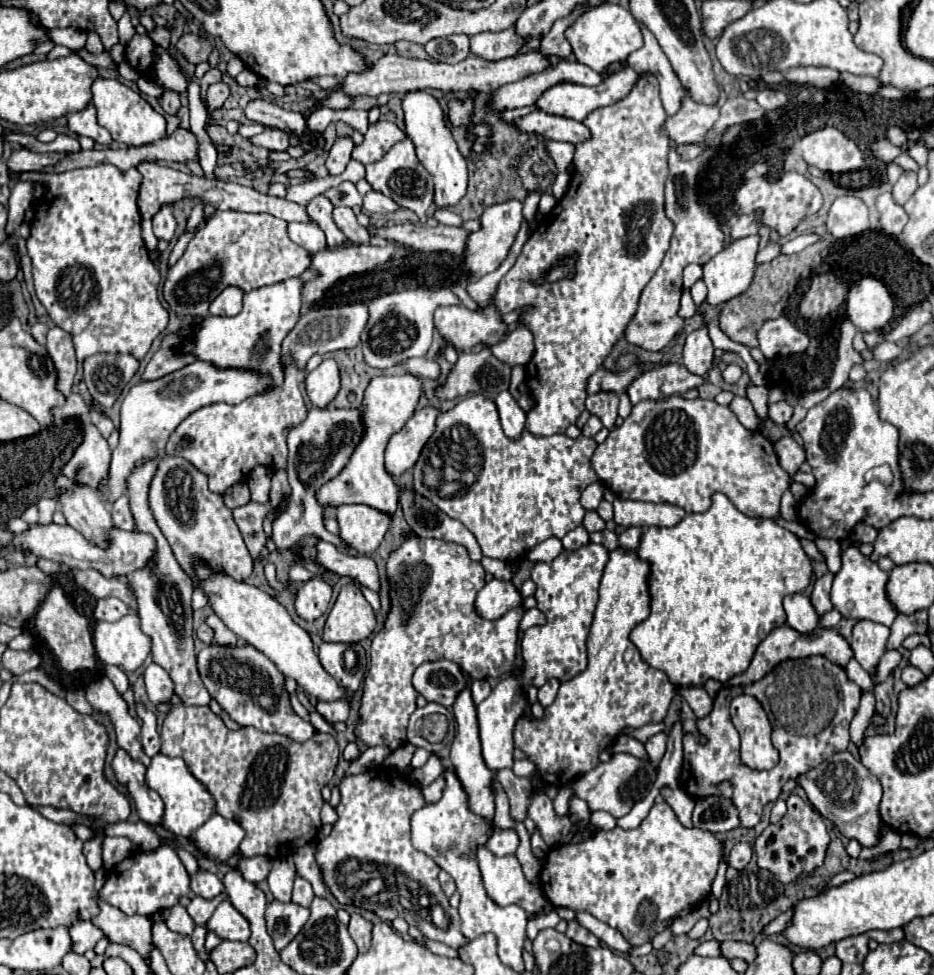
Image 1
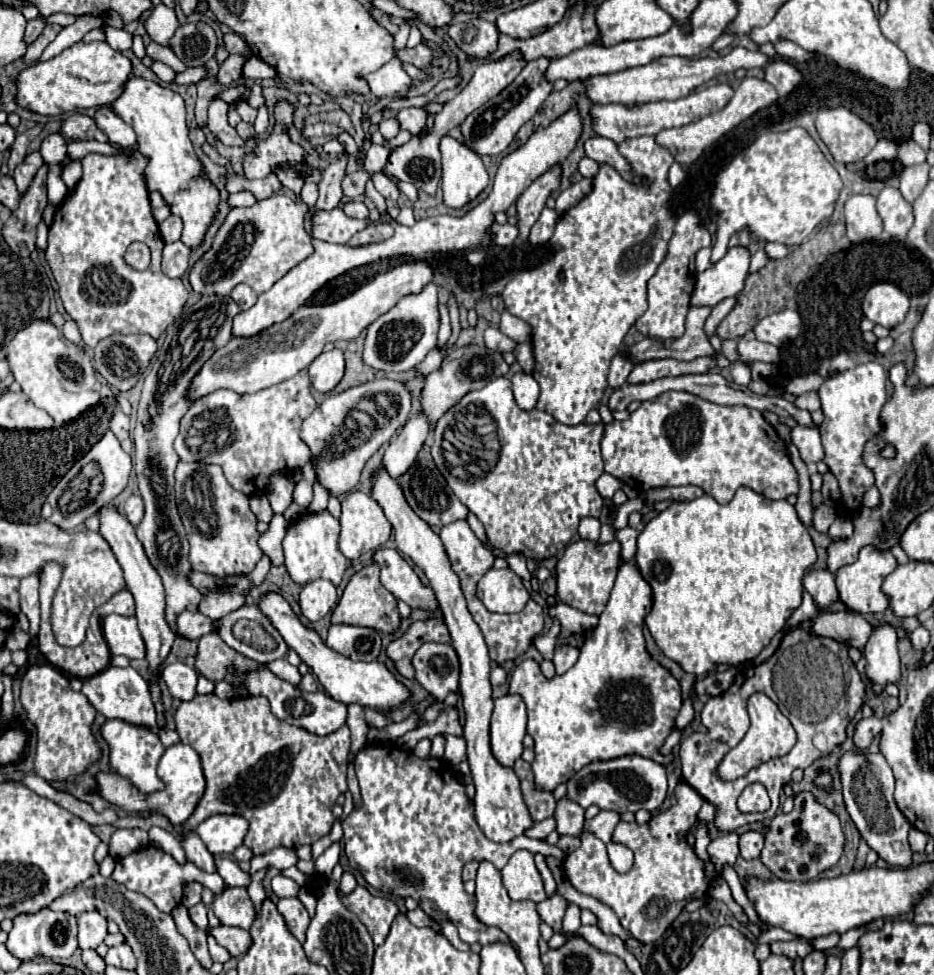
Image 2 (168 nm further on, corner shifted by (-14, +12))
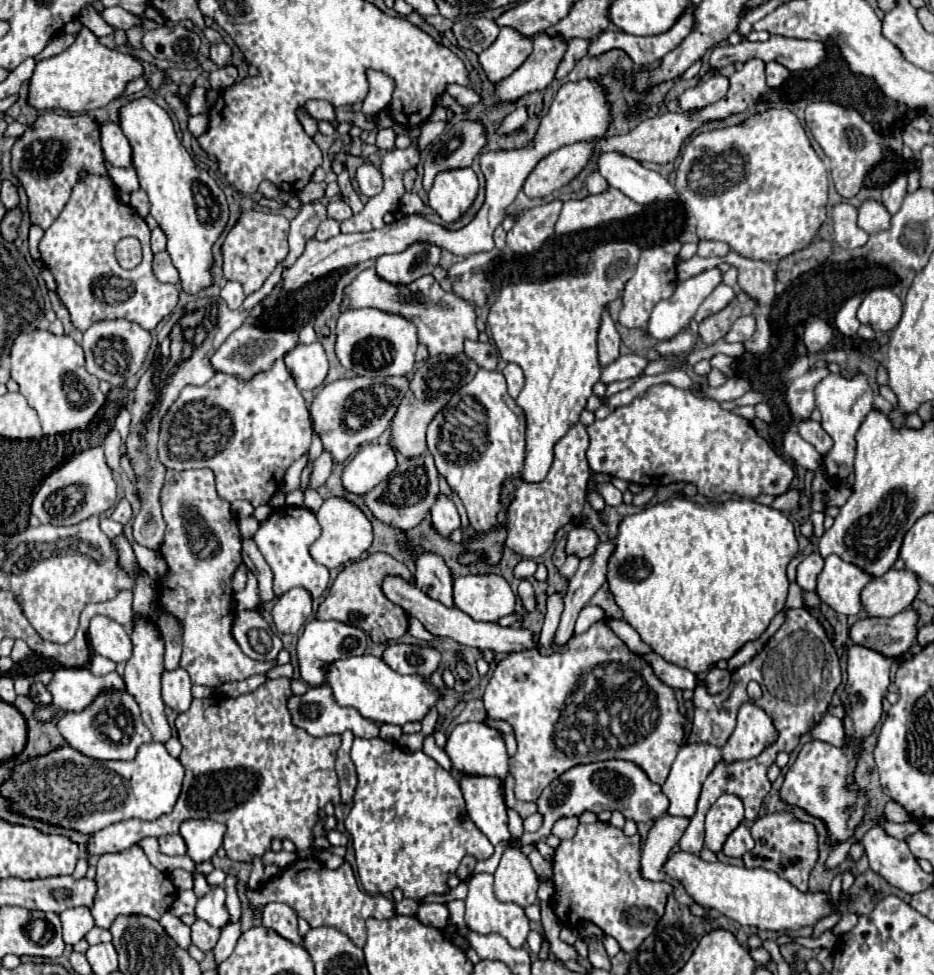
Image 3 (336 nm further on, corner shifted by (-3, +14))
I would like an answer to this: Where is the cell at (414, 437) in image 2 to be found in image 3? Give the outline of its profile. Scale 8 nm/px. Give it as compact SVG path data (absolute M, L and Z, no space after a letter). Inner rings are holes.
M364 445L344 467L342 487L354 495L366 495L396 469L396 455L388 445Z

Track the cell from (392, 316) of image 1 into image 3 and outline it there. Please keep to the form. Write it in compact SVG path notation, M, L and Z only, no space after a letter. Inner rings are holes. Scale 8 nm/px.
M356 309L342 313L336 321L336 357L342 367L360 377L374 379L408 375L414 369L416 347L416 325L392 313L380 313L378 309Z

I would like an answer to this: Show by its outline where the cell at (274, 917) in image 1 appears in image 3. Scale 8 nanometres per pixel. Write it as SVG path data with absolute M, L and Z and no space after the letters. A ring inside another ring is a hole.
M280 903L266 905L262 913L262 925L296 945L302 943L302 937L298 933L298 917L296 913L292 913L292 909L288 909L288 905Z

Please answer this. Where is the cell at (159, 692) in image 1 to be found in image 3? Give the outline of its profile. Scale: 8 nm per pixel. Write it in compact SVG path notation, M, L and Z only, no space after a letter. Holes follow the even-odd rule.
M184 669L164 671L164 675L162 675L162 697L164 697L164 703L172 711L184 713L190 709L190 703L192 703L190 689L192 689L192 681Z

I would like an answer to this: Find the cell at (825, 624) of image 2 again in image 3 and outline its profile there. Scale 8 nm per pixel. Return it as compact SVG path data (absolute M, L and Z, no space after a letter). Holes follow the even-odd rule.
M906 609L894 617L864 617L852 625L850 639L884 657L900 659L910 647L918 645L918 619L914 609Z

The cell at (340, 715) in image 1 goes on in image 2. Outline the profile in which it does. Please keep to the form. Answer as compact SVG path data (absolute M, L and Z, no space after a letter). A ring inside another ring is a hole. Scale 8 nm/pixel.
M347 705L347 725L351 729L351 753L349 759L353 759L359 749L365 743L365 735L367 735L367 721L363 717L363 707L361 705Z

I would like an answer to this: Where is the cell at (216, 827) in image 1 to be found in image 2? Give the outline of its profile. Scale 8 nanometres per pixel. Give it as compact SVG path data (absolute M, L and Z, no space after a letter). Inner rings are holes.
M219 813L199 823L195 831L213 855L221 855L233 853L239 845L243 845L243 839L249 831L249 823L241 815Z

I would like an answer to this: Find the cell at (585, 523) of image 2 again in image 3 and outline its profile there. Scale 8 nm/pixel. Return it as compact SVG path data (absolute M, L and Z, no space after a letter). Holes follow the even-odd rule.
M572 527L566 541L566 555L576 555L578 559L592 557L598 543L600 539L590 527Z

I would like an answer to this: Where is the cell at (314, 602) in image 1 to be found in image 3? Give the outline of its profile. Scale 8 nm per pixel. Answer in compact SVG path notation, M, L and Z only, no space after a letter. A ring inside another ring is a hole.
M290 589L272 607L272 621L280 633L296 633L312 613L312 597L306 589Z

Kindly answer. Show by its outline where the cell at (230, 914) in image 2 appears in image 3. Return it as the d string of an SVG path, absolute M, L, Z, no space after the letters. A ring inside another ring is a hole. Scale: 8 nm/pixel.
M214 887L208 895L204 895L202 899L198 899L194 915L198 919L210 923L212 927L218 927L218 929L226 927L226 923L228 923L228 911L226 911L224 899L226 899L224 889L222 887Z

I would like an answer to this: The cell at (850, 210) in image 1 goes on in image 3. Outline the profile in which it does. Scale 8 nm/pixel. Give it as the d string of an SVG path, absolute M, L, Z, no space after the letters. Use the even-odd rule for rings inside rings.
M840 203L832 211L834 241L842 249L856 249L868 241L868 233L864 233L856 225L856 217L858 217L858 211L850 203Z

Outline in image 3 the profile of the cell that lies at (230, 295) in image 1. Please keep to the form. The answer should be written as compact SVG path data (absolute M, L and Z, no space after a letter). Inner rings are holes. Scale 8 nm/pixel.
M228 281L228 285L222 289L220 297L226 301L226 305L228 305L230 309L238 309L238 307L242 305L242 301L246 299L246 295L244 295L244 291L242 291L242 285L236 283L236 281Z

